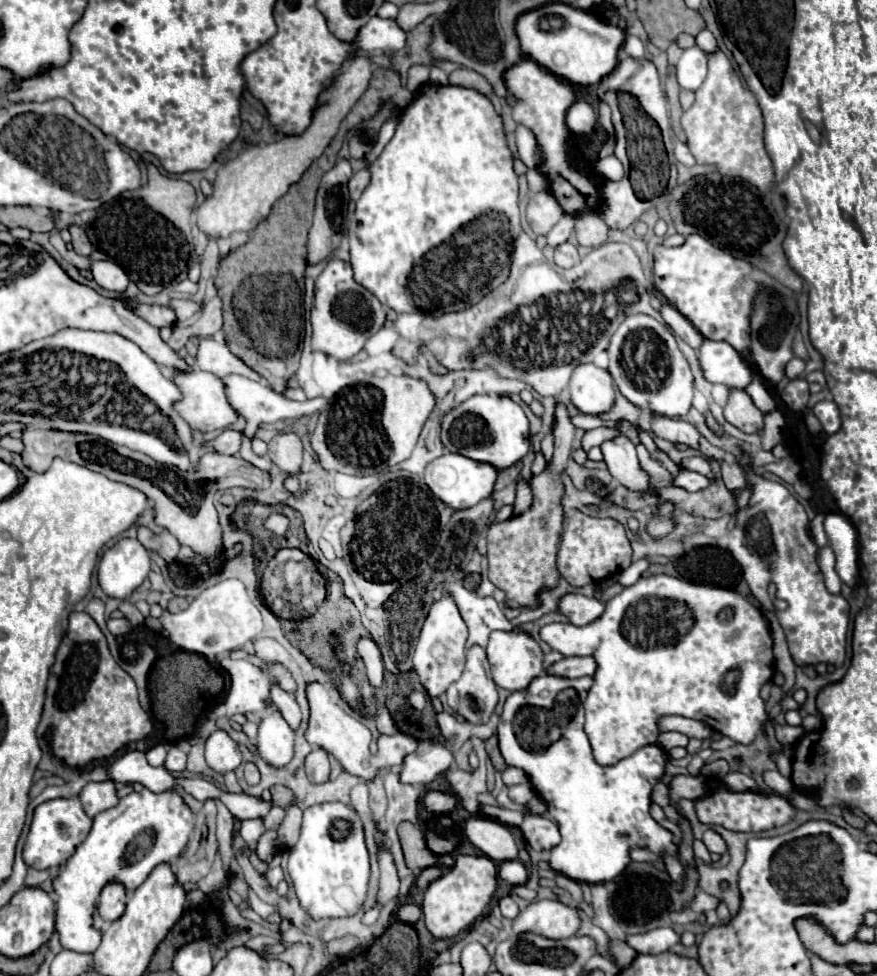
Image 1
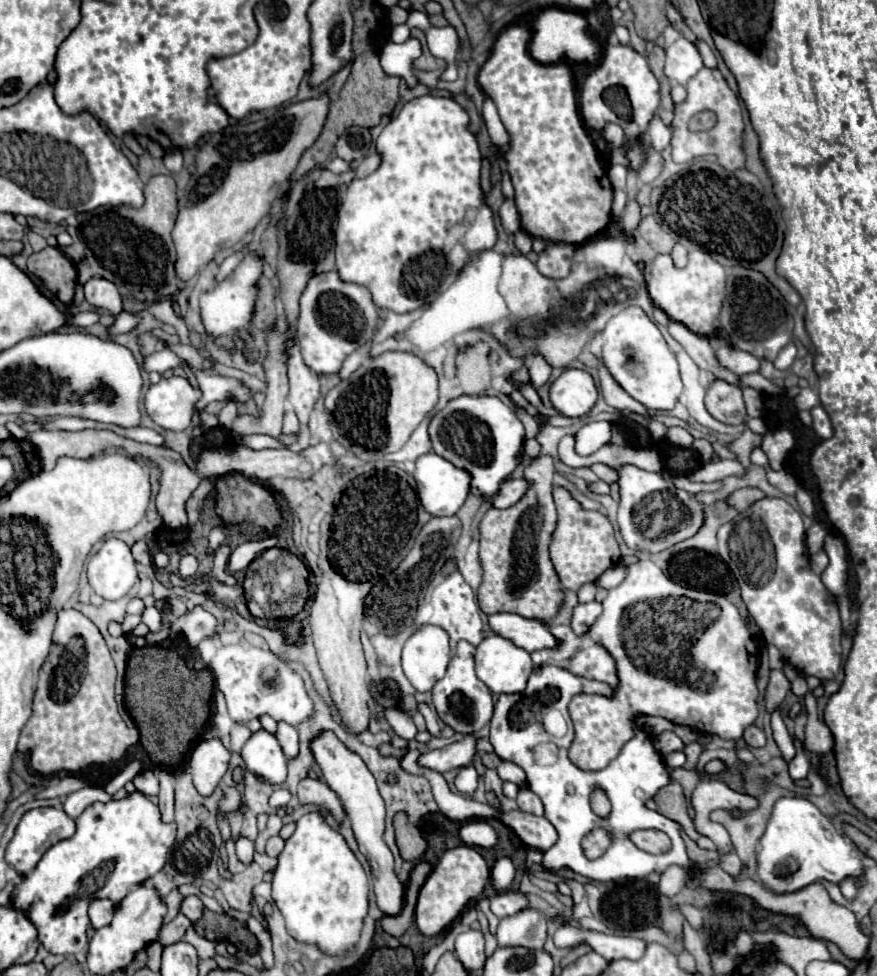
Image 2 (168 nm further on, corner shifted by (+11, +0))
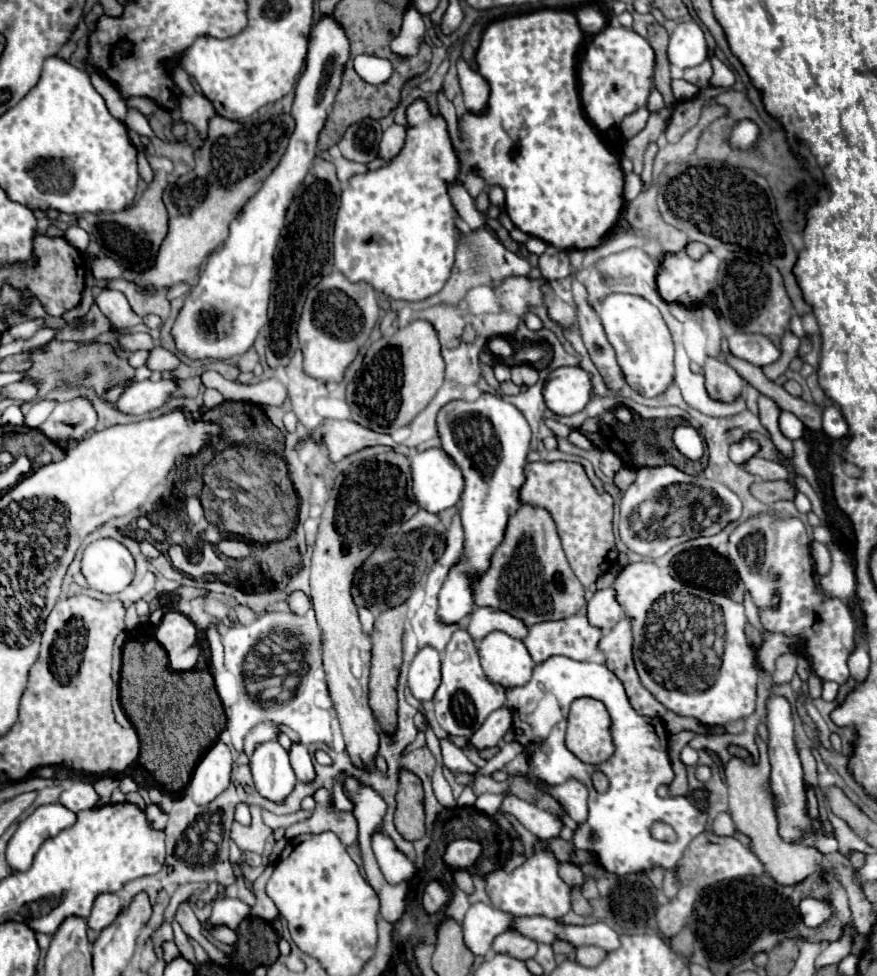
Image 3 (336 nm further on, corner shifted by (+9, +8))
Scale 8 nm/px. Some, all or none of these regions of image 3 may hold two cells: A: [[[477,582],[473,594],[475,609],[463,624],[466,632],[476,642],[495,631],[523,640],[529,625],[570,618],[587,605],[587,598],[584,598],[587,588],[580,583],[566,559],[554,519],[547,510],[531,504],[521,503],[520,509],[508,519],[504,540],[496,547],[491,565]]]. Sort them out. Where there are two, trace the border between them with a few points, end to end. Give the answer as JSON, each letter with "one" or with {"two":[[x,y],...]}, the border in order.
{"A":{"two":[[475,607],[489,606],[501,609],[514,615],[527,626]]}}

